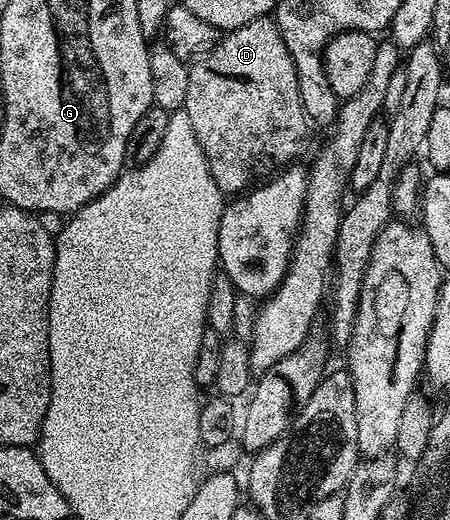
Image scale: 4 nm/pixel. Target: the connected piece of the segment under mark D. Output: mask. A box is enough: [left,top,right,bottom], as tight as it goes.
[182,18,309,193]

